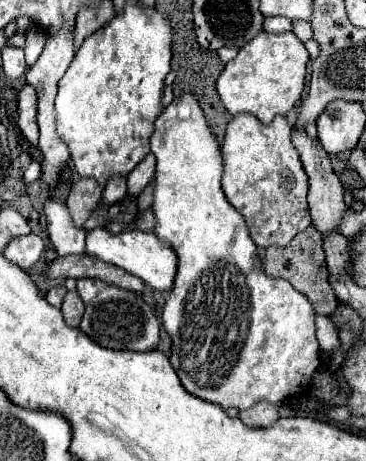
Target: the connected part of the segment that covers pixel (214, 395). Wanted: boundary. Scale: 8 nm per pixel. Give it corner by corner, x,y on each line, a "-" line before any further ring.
186,93
178,101
172,101
156,119
150,151
156,155
156,189
152,205
156,215
154,233
178,255
176,281
164,303
162,327
172,339
170,363
184,389
222,409
236,407
238,411
250,409
262,399
278,405
286,397
298,395
320,367
316,313
308,297
298,293
288,281
268,277
262,271
262,261
250,239
244,217
222,193
220,149
192,95

